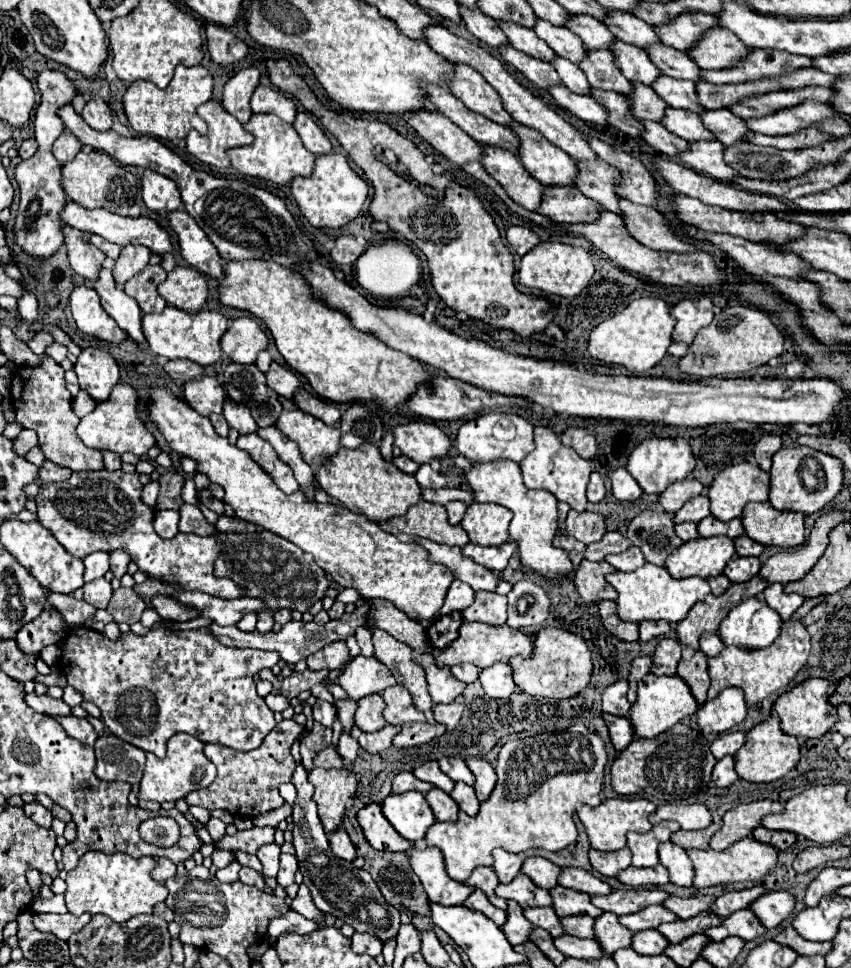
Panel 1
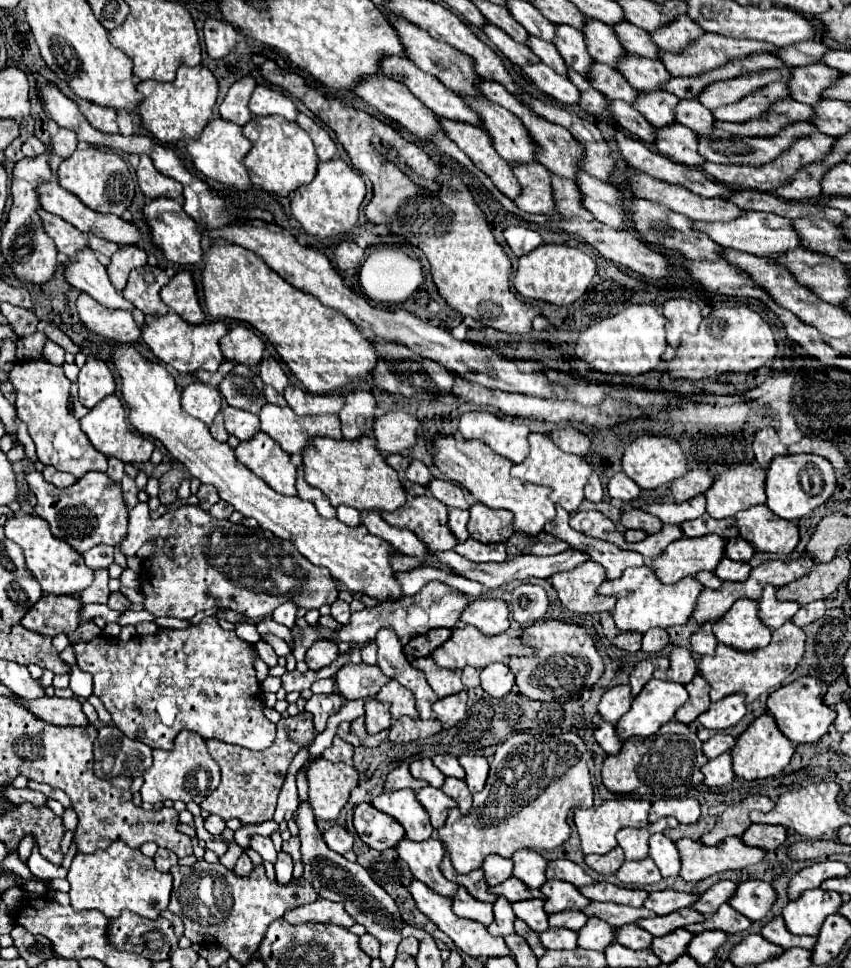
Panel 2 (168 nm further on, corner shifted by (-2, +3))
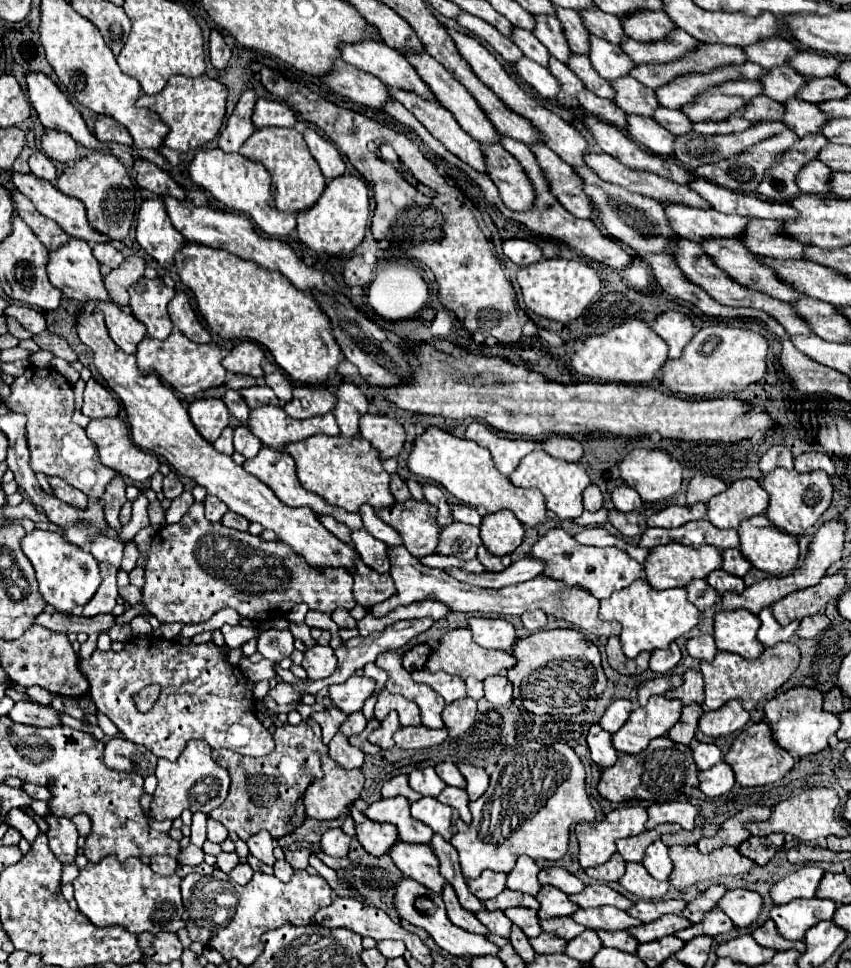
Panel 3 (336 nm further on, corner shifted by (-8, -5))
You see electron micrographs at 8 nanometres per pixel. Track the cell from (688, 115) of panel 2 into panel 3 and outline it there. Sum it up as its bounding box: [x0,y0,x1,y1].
[652,107,692,135]

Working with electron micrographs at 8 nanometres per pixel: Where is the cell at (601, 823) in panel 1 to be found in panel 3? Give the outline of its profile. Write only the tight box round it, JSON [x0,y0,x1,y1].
[576,805,646,869]

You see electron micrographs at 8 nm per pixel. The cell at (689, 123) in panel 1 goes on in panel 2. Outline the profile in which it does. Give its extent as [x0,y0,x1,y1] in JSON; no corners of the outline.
[634,91,678,127]

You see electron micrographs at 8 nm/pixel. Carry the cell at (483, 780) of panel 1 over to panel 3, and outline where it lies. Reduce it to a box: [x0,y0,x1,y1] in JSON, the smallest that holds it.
[458,763,488,801]

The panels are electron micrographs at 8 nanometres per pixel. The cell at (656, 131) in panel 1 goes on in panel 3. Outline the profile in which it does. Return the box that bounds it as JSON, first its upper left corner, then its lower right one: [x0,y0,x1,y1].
[578,89,626,129]

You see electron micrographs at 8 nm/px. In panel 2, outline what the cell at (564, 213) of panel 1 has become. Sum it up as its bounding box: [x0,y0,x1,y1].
[512,163,556,215]

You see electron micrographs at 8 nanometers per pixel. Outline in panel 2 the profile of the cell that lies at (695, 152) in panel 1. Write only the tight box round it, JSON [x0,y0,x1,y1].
[658,123,706,167]

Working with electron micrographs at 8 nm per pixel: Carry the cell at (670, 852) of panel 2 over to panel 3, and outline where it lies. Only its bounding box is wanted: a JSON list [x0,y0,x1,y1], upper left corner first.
[642,841,672,881]

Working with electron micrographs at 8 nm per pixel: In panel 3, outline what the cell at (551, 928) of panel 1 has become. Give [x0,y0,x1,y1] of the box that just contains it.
[504,907,542,937]

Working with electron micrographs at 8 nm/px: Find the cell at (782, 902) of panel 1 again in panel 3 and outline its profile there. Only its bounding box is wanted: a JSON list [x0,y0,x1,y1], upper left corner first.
[718,889,762,927]

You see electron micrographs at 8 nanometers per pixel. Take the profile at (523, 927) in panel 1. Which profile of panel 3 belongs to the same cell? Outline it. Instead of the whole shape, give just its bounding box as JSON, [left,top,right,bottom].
[476,909,512,939]

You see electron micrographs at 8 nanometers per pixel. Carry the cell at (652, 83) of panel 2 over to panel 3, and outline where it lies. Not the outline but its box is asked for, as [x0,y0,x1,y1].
[588,37,634,81]

